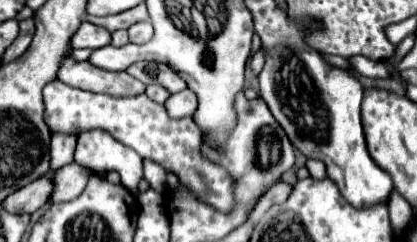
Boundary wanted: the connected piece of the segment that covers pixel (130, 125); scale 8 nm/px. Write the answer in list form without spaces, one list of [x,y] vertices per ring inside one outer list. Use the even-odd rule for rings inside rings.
[[[54,79],[43,89],[44,121],[52,133],[82,133],[86,129],[106,129],[116,141],[134,149],[142,159],[158,163],[168,173],[174,173],[198,201],[210,207],[230,213],[234,209],[232,189],[236,181],[216,163],[206,161],[200,153],[198,127],[190,117],[172,121],[166,115],[164,105],[152,101],[146,93],[134,97],[110,97],[106,93],[90,93],[82,89],[72,89],[62,81]]]

